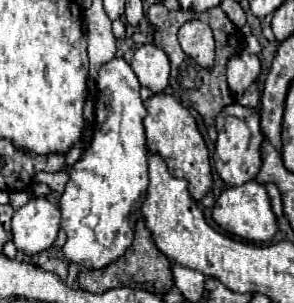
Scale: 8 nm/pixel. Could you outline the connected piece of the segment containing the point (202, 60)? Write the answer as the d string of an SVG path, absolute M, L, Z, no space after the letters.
M200 19L184 23L178 31L178 41L182 51L192 57L200 67L212 69L214 63L214 37L212 29Z

